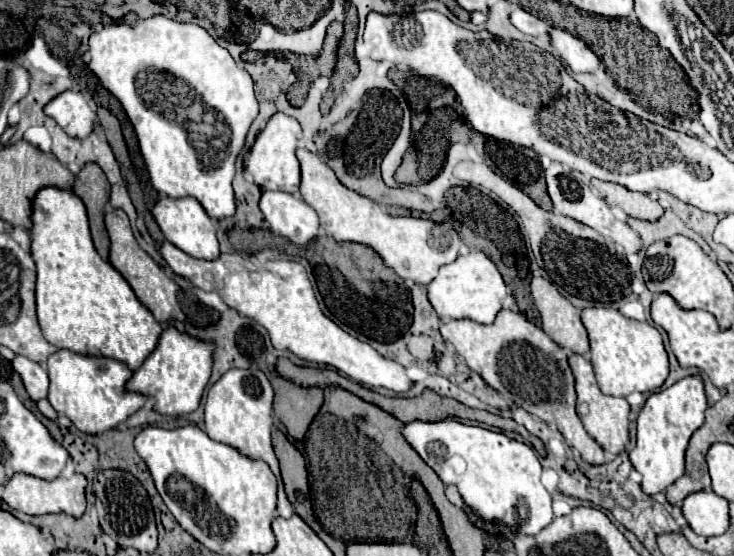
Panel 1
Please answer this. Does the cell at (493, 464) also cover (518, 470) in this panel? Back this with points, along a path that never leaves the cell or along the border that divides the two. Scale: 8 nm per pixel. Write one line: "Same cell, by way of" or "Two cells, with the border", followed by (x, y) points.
Same cell, by way of (505, 471)

